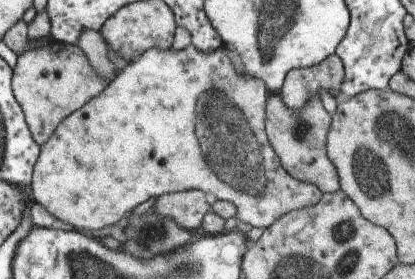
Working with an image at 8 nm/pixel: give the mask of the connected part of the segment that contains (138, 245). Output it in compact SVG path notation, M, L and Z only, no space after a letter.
M154 208L143 214L130 212L123 234L121 249L138 260L151 260L176 252L198 235L179 226L171 217L160 215Z

